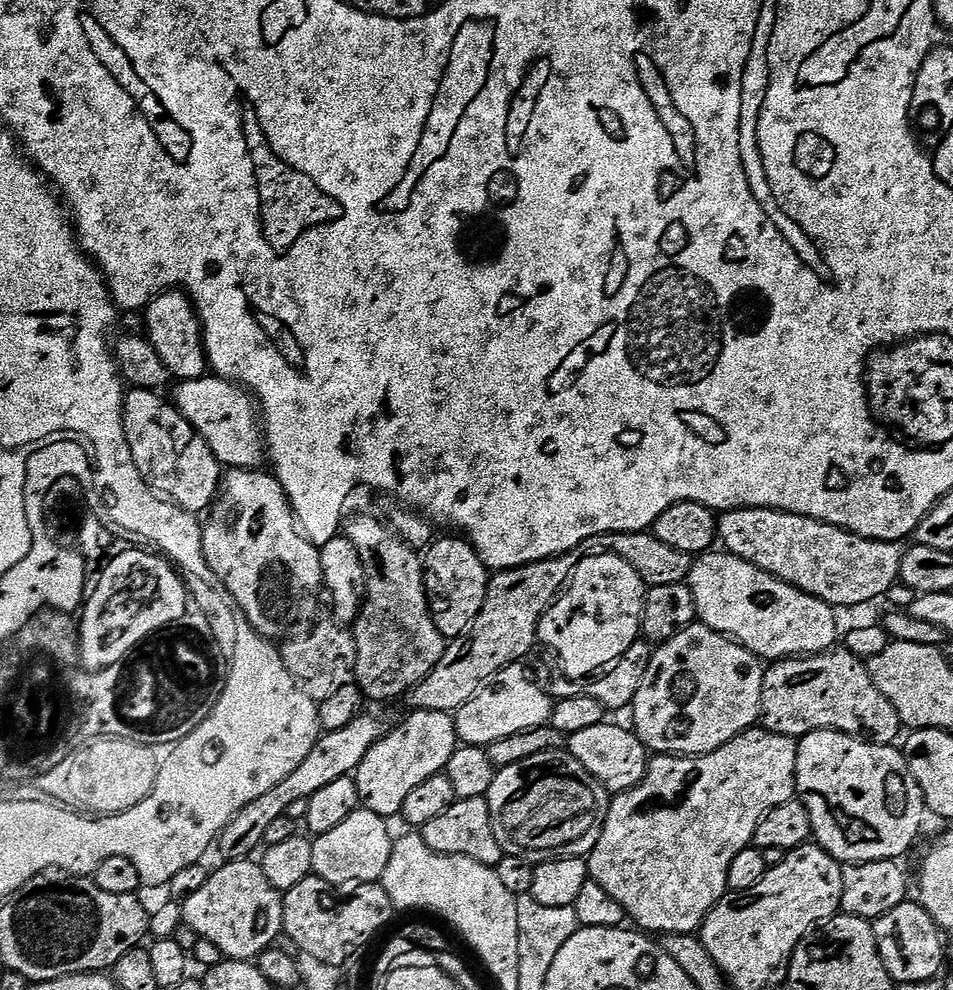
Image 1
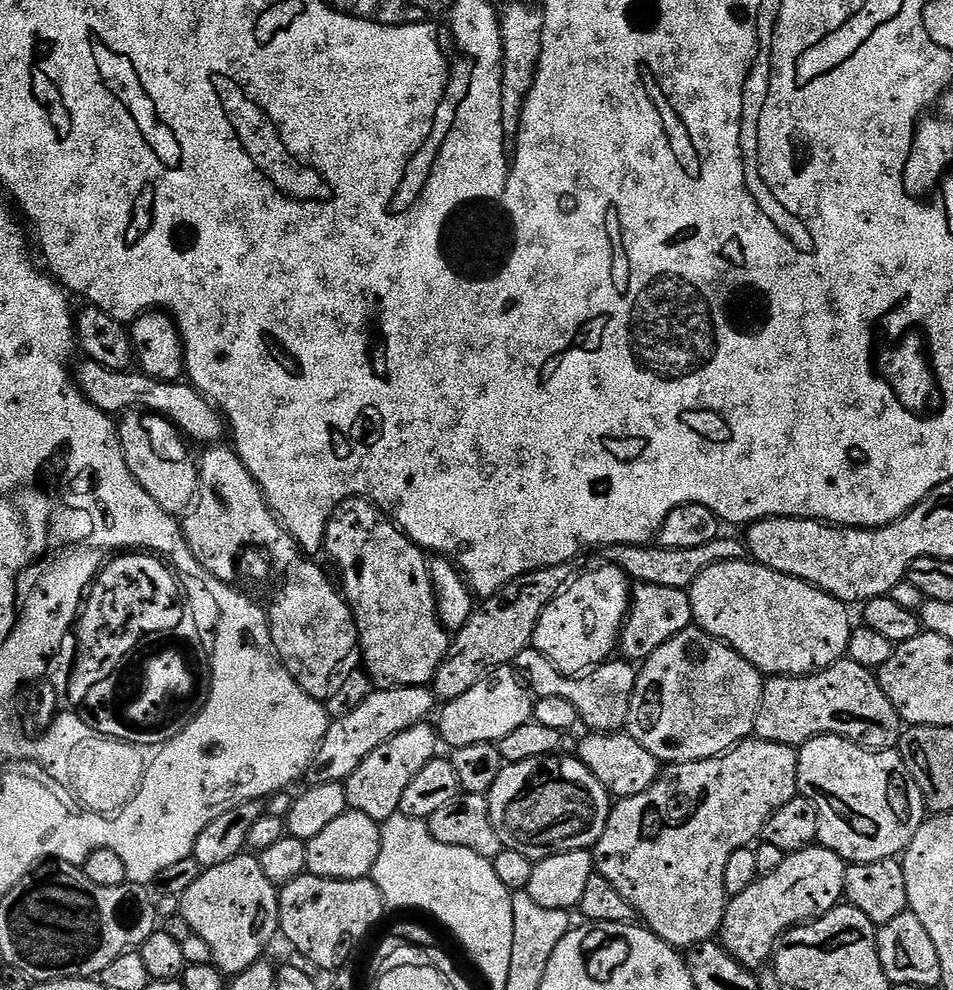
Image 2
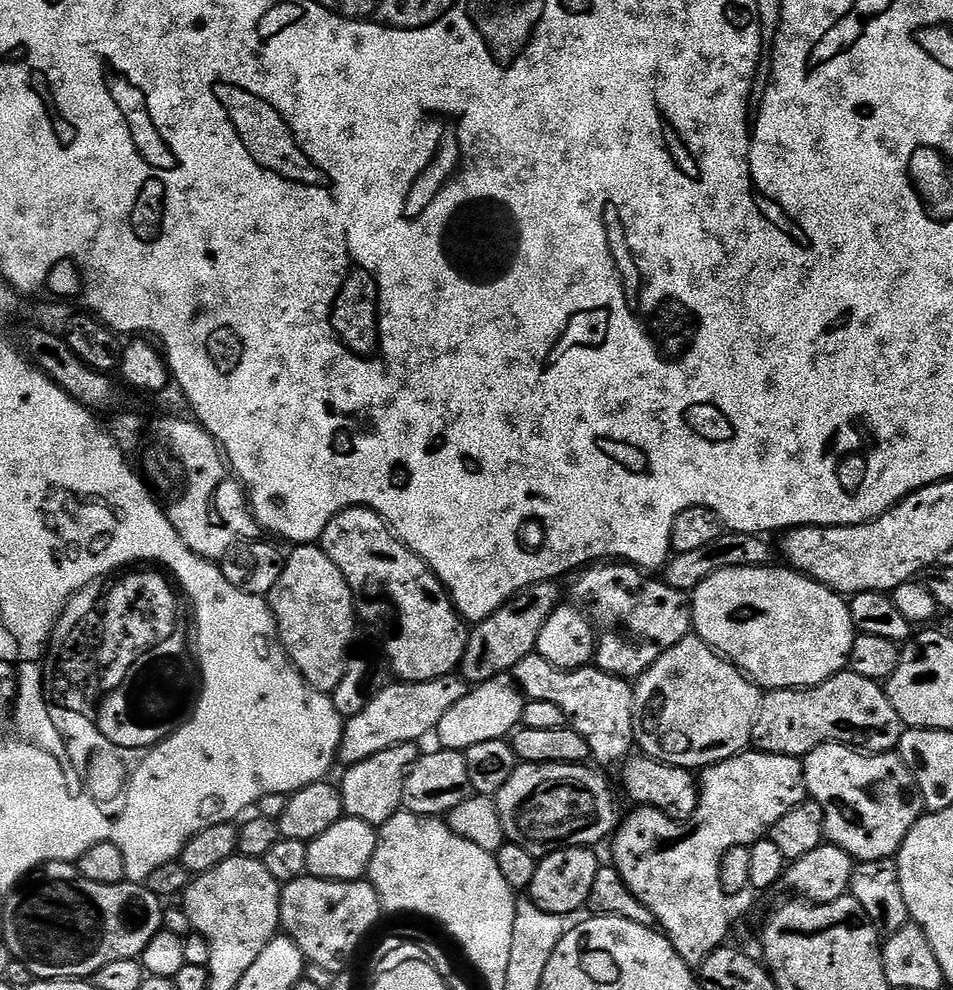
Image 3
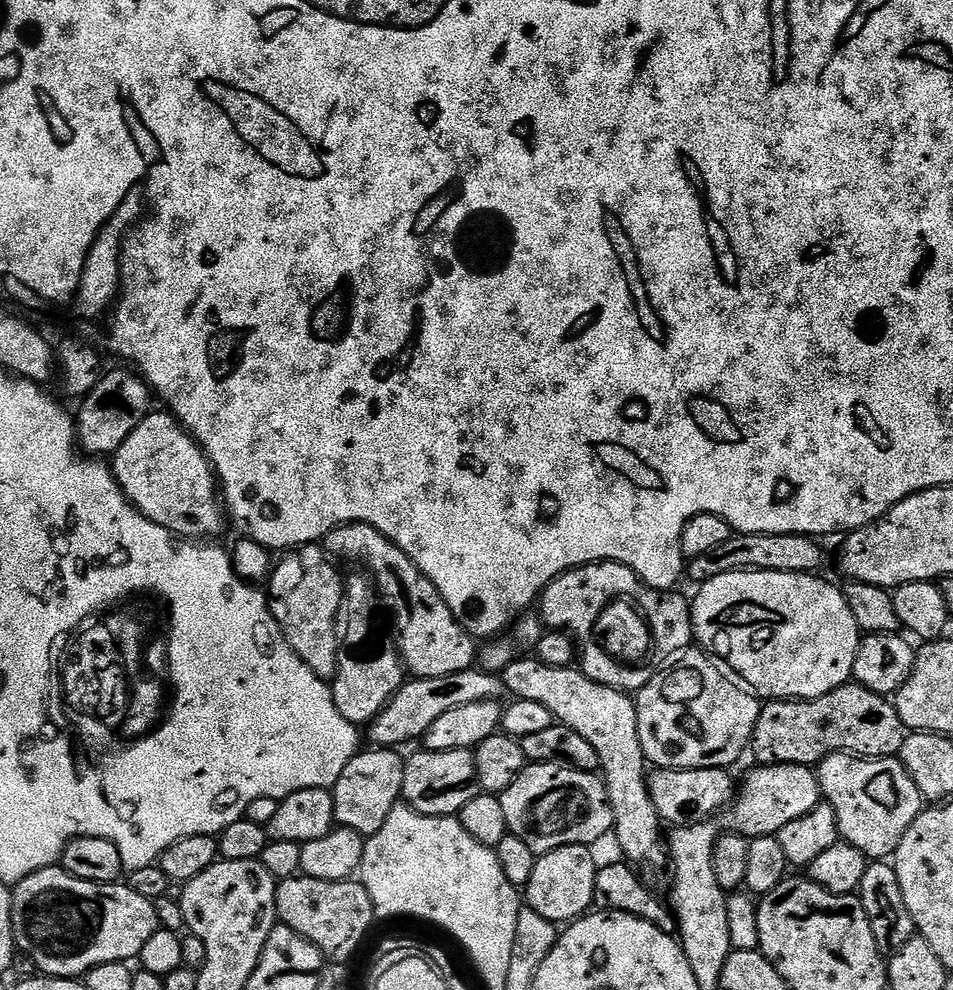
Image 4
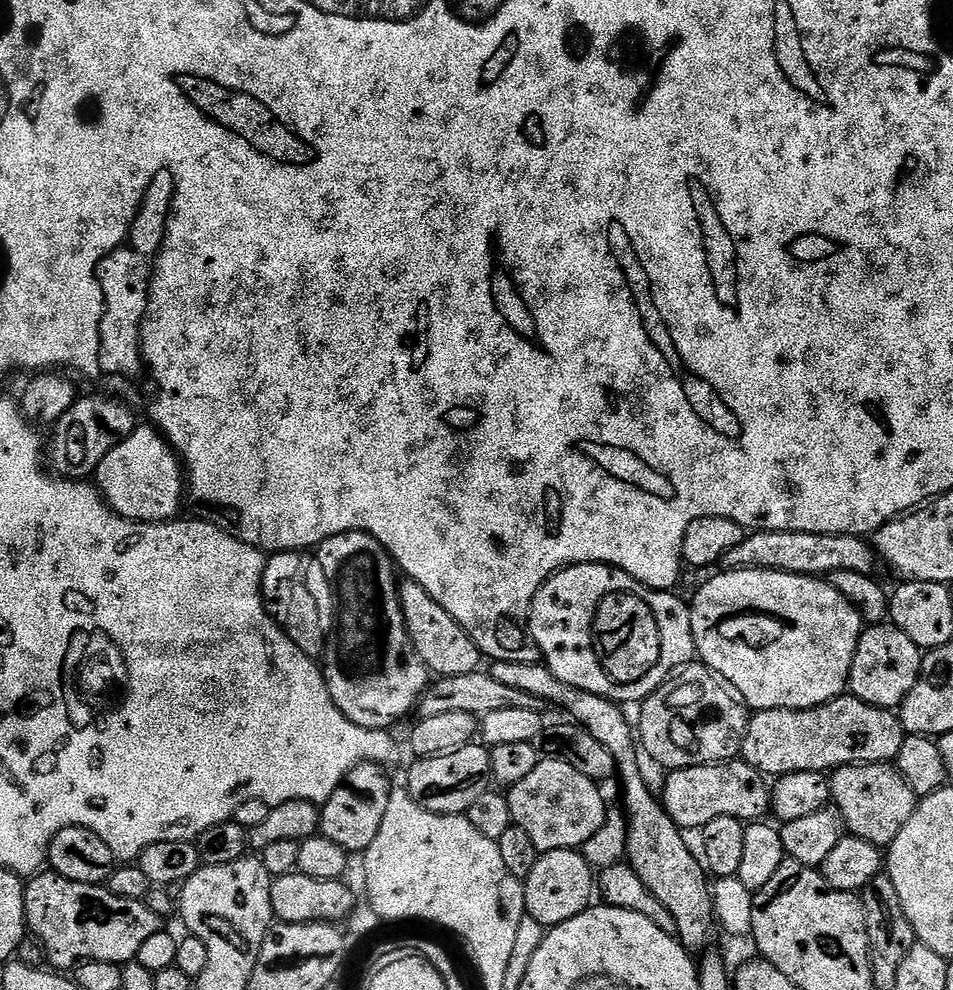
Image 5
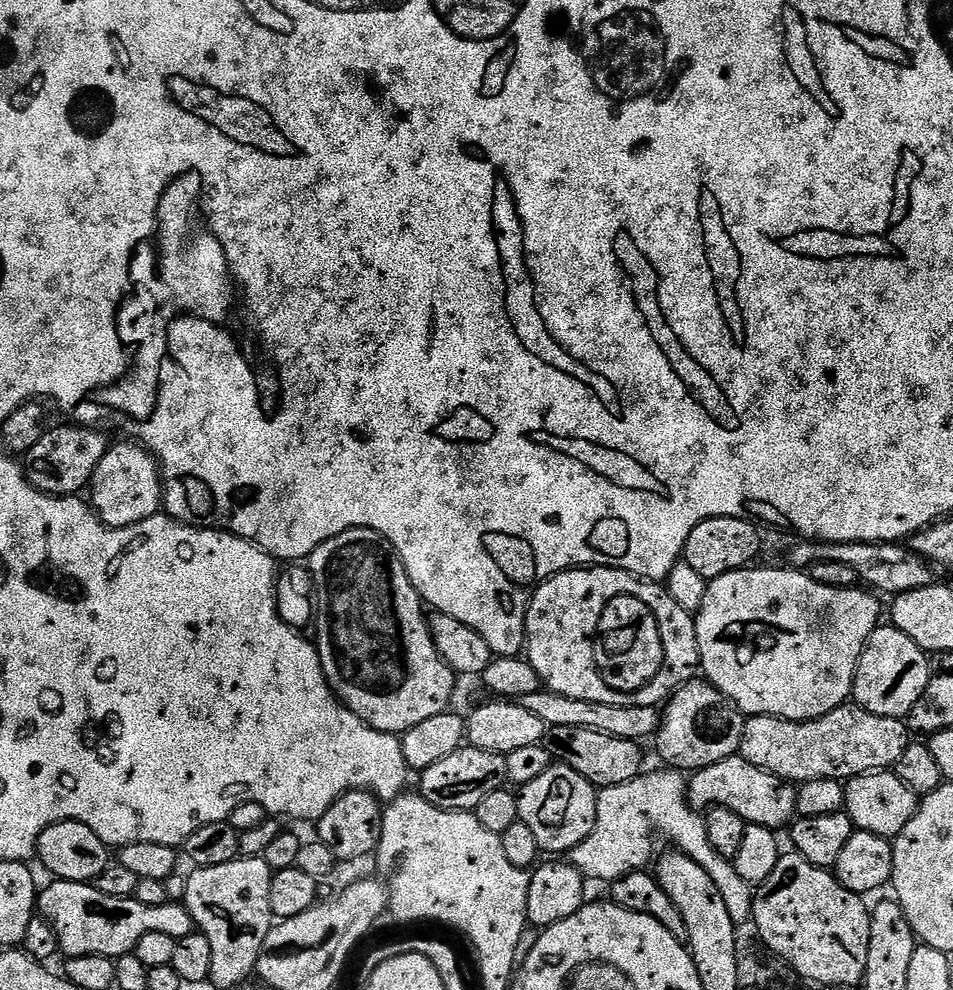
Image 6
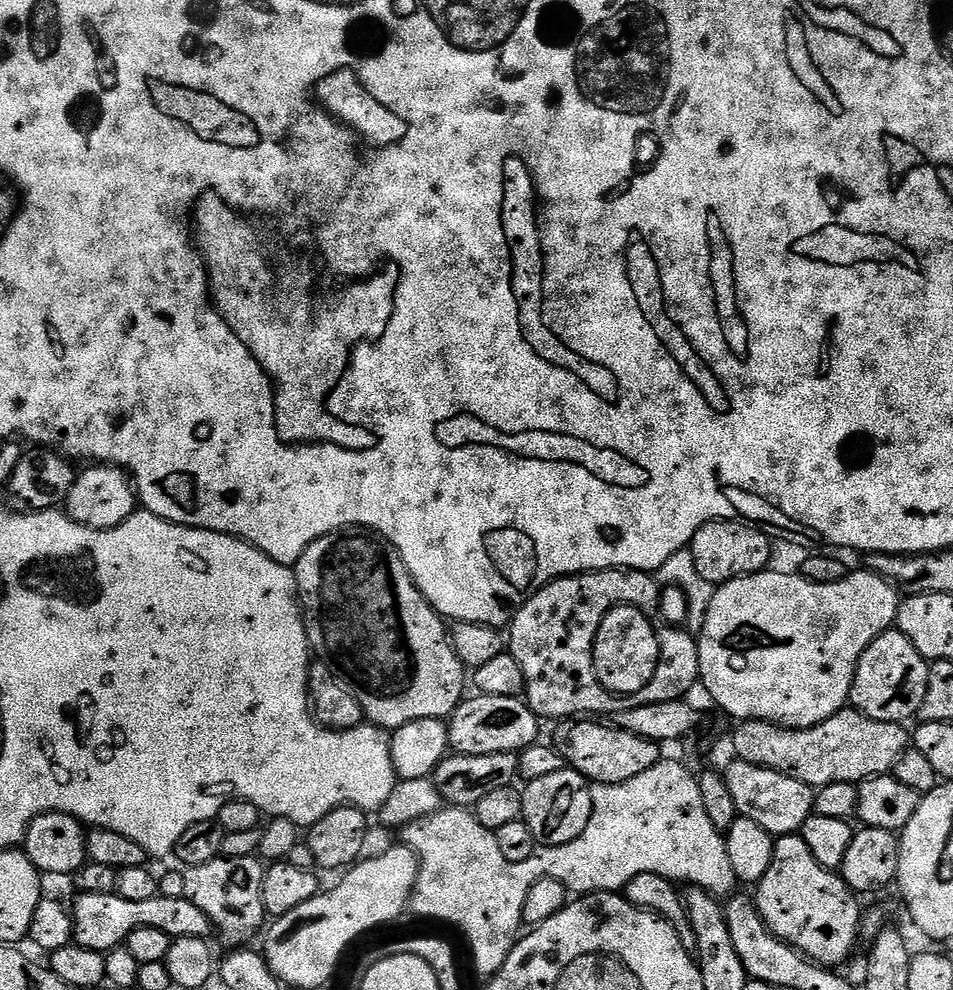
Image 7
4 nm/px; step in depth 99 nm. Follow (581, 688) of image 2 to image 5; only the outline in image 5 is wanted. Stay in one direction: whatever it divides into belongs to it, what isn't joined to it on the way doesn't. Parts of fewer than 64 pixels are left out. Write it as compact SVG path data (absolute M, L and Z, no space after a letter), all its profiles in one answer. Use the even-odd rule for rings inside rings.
M519 659L516 662L495 662L491 665L490 671L494 678L498 678L498 682L511 686L513 690L522 690L522 694L530 694L534 698L542 698L549 705L557 704L558 707L565 708L572 715L569 717L575 723L579 724L590 734L594 734L594 738L598 738L598 742L602 742L602 746L606 746L606 750L610 750L610 754L614 754L618 780L624 783L624 805L622 805L622 811L628 822L627 863L631 864L634 874L638 874L638 878L642 878L646 890L650 890L650 894L654 894L654 898L658 898L658 902L662 902L662 906L666 906L666 910L670 910L670 915L674 918L675 924L678 925L678 939L688 949L689 953L696 954L701 950L707 949L709 947L708 935L711 934L712 924L714 928L714 921L716 920L714 892L710 887L709 873L706 871L701 857L697 853L695 856L692 853L691 846L684 841L685 833L674 822L674 818L670 818L670 814L664 809L661 797L657 793L655 796L652 793L651 786L644 781L644 772L640 769L639 762L636 761L638 740L634 735L633 725L631 728L628 725L627 718L624 717L625 709L621 705L614 703L613 700L598 698L598 694L586 694L582 690L574 690L570 686L558 682L558 678L554 678L554 674L550 674L550 670L546 665L542 662L535 663L525 664L523 659Z

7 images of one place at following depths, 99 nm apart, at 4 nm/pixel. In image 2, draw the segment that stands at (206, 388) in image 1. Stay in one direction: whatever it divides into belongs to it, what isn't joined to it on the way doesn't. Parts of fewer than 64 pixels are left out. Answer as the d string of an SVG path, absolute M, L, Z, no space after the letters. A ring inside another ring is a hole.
M84 358L74 368L74 383L80 389L84 399L91 402L98 410L109 414L125 414L133 410L147 410L162 419L169 420L179 428L189 441L197 440L200 446L216 446L226 436L226 421L219 408L206 399L198 389L188 382L155 380L145 376L139 370L119 372L106 370L98 362Z

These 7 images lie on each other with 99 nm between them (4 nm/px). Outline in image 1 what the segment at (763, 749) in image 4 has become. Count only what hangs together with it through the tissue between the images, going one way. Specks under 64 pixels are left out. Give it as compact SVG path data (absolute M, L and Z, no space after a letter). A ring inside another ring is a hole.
M843 646L835 650L817 652L814 656L797 656L769 663L764 670L759 723L774 734L793 738L827 728L835 732L844 732L848 736L857 736L859 740L866 740L870 744L895 745L902 736L902 725L898 714L894 706L886 702L878 686L874 686L868 673L867 663L850 654Z

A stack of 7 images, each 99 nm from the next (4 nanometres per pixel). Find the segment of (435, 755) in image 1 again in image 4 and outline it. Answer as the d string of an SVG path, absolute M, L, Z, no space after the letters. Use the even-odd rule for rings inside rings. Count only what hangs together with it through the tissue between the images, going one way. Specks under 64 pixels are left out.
M373 747L371 751L361 750L353 760L346 762L346 770L342 770L338 782L330 790L337 825L354 830L365 838L382 830L390 810L401 803L404 790L405 757L391 748Z

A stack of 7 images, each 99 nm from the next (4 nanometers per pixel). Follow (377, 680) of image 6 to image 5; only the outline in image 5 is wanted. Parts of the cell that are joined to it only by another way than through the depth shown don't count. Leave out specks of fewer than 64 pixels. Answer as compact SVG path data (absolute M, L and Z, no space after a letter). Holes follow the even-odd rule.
M347 532L346 534L338 534L326 538L318 545L318 558L322 562L322 570L326 570L326 578L330 578L334 585L338 604L338 623L335 625L334 631L325 647L322 657L322 671L324 673L324 681L330 690L330 698L334 702L334 706L338 706L338 710L342 710L342 714L346 718L350 718L350 722L354 722L363 728L378 728L381 730L391 729L391 724L396 724L399 720L407 718L411 712L417 711L421 698L424 696L430 683L430 673L428 667L422 662L422 658L418 654L418 650L414 646L414 642L408 633L406 626L406 618L402 610L402 602L400 601L400 584L398 577L398 569L393 558L388 551L369 532Z

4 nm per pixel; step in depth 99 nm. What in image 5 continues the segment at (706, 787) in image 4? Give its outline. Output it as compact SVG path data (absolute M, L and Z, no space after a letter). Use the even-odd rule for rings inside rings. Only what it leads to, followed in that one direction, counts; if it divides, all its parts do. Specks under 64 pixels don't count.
M743 758L724 760L721 764L703 764L678 768L667 773L662 791L664 809L681 830L702 830L714 818L738 818L760 822L772 808L772 788L763 772L750 766Z

